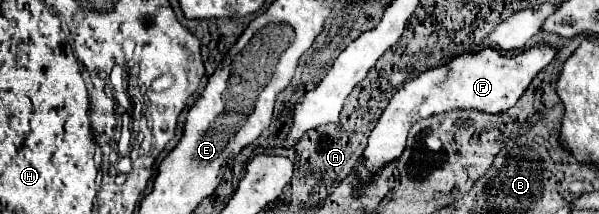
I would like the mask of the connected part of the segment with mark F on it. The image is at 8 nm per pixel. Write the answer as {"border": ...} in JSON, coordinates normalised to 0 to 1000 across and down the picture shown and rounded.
{"border":[[[907,206],[886,224],[873,252],[863,252],[863,262],[846,262],[833,234],[810,224],[800,243],[763,262],[753,290],[746,290],[743,308],[720,318],[720,327],[706,336],[703,355],[696,355],[693,374],[683,374],[653,458],[649,495],[629,561],[623,617],[616,626],[616,664],[606,710],[606,757],[593,794],[596,869],[589,888],[589,916],[596,925],[603,907],[599,888],[606,869],[619,860],[623,822],[643,766],[649,766],[669,729],[669,710],[676,701],[679,617],[696,561],[716,551],[726,533],[740,533],[740,523],[753,523],[753,514],[800,514],[800,523],[813,523],[813,533],[846,523],[850,505],[860,495],[860,477],[880,421],[886,374],[927,271],[927,252],[930,252],[927,224],[917,224]]]}

